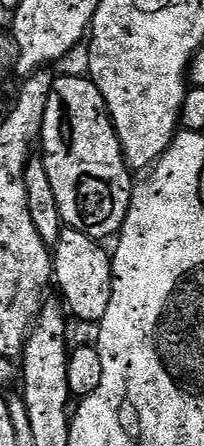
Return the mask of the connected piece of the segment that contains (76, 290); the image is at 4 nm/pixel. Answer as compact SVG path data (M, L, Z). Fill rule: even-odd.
M69 228L63 229L58 242L52 246L52 282L62 293L61 301L71 315L74 313L80 321L91 324L101 322L104 312L108 312L114 283L112 254L102 246L105 245L84 232Z

